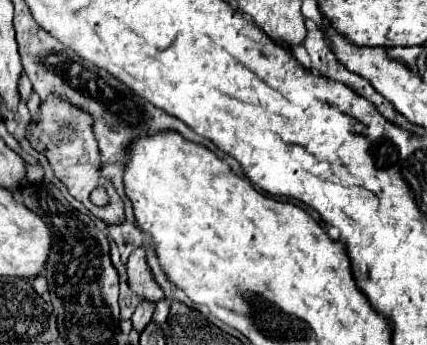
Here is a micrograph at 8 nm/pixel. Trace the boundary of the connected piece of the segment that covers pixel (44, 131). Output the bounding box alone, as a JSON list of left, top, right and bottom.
[27,96,125,224]

